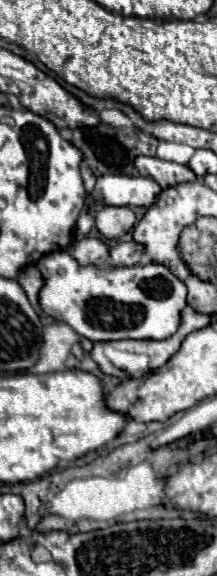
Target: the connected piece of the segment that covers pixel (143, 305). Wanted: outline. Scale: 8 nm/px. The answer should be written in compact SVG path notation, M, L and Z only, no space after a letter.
M66 250L50 252L38 260L38 268L44 276L44 288L40 290L42 310L58 322L68 322L80 336L92 342L106 340L164 340L170 338L180 324L180 312L186 306L186 286L162 264L124 266L124 268L94 268L78 266L78 262Z

